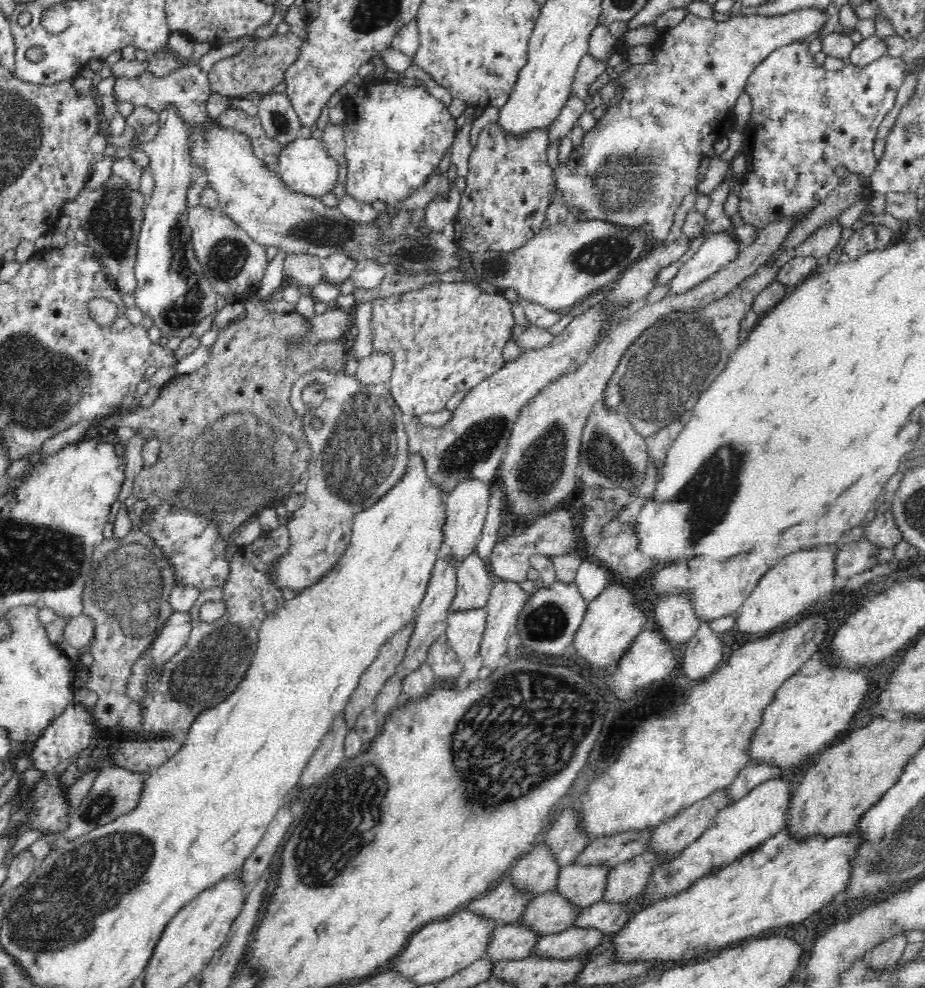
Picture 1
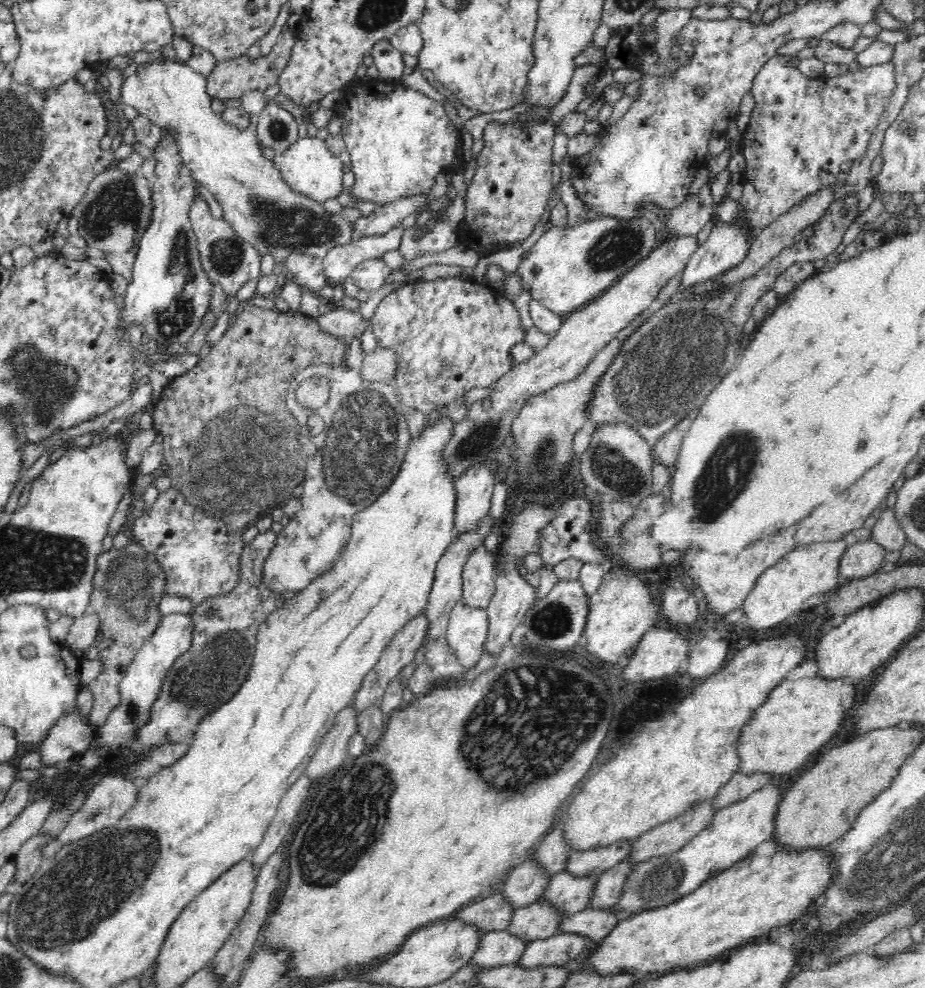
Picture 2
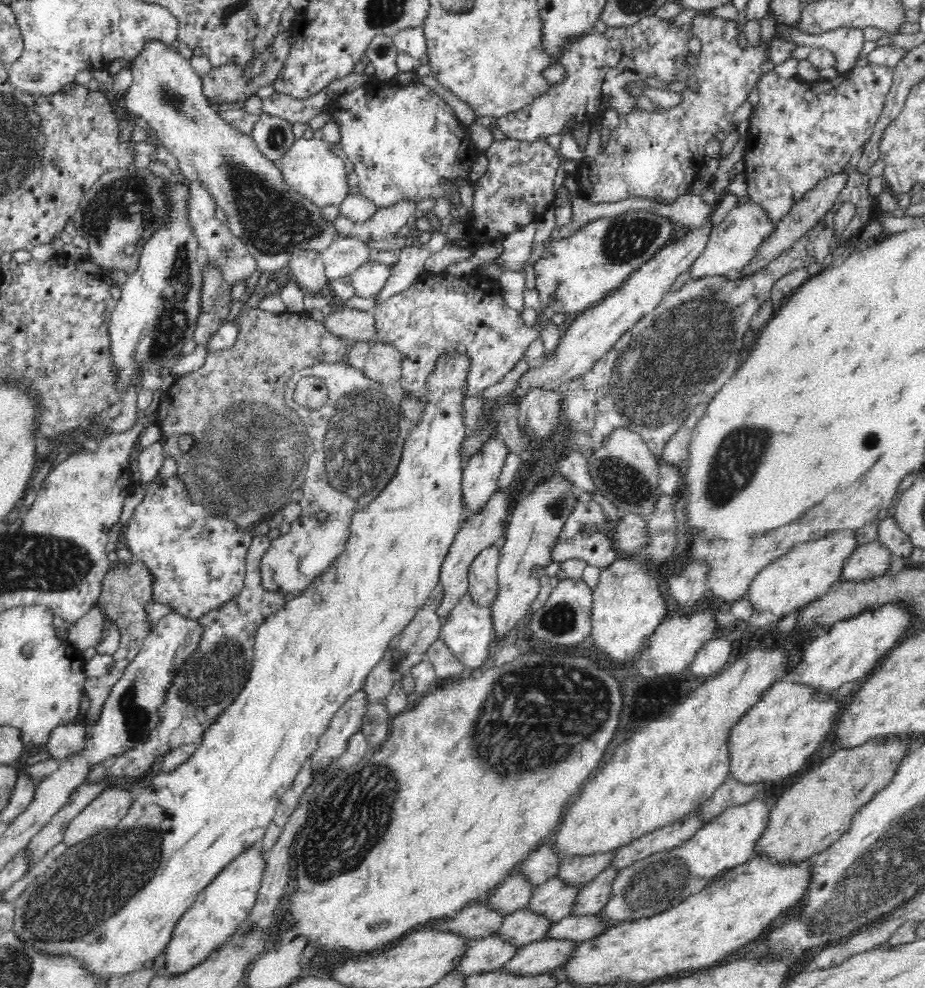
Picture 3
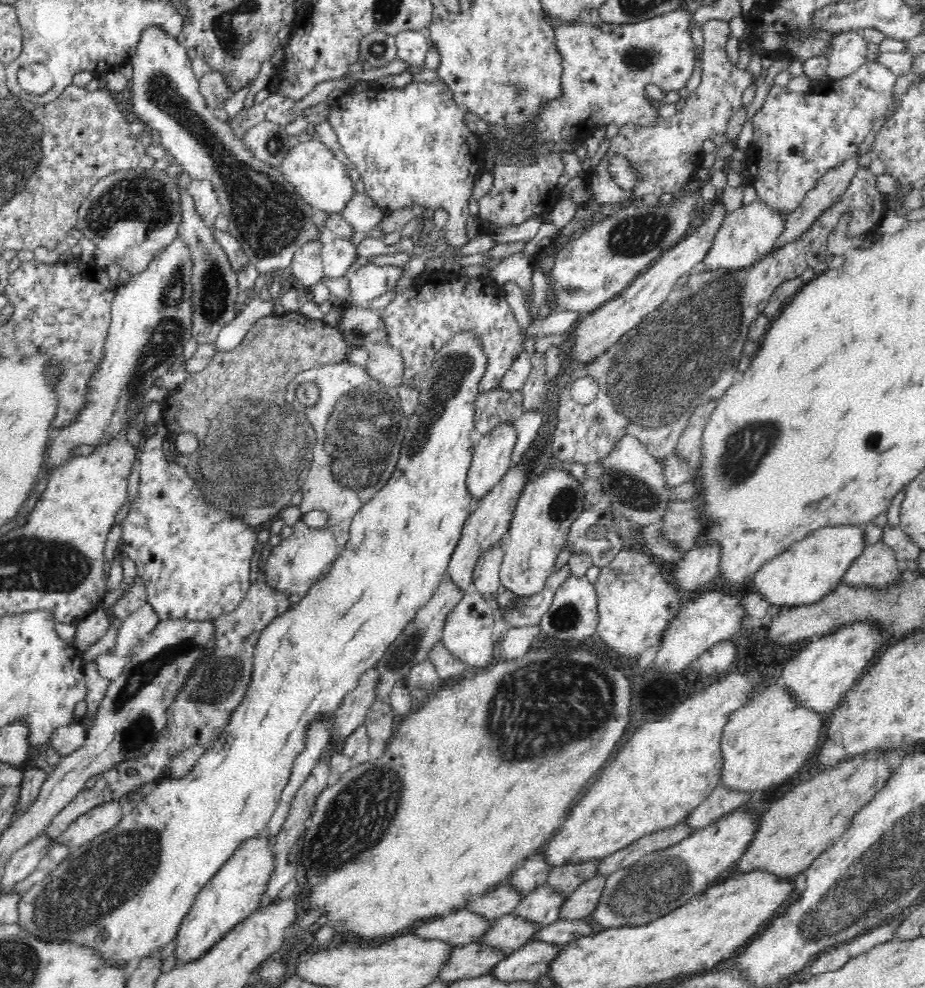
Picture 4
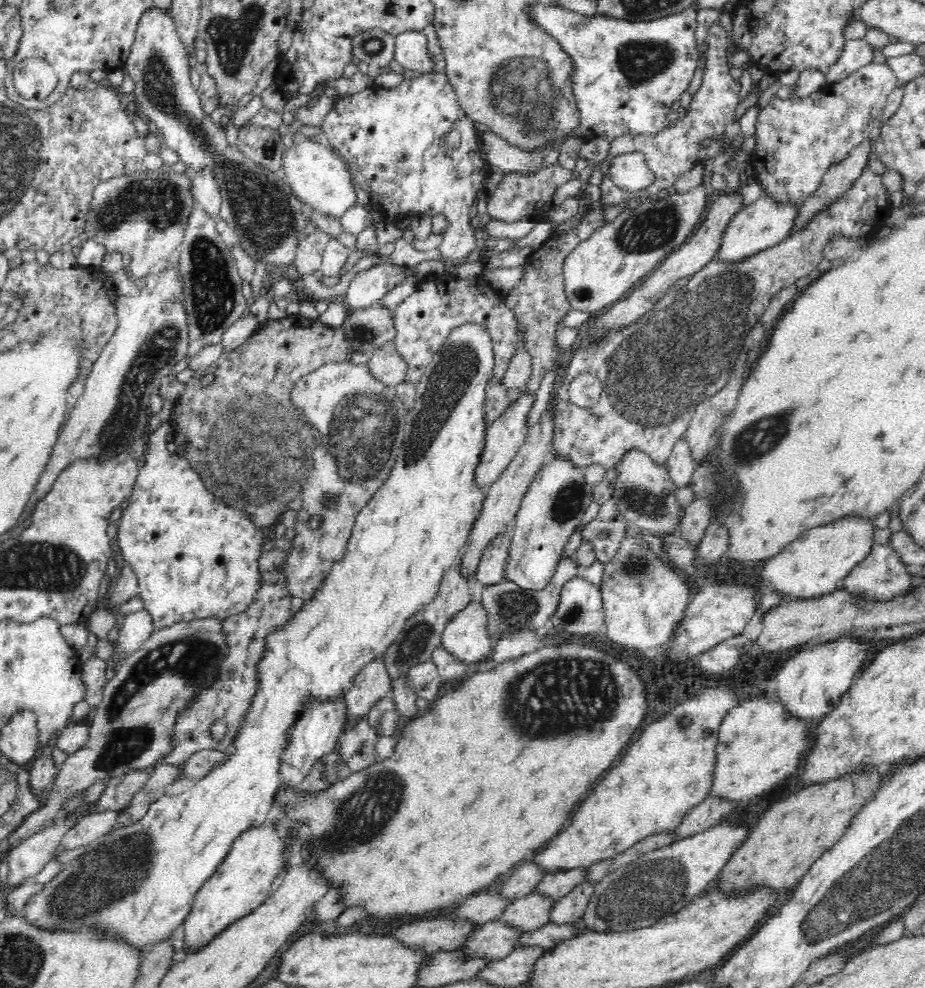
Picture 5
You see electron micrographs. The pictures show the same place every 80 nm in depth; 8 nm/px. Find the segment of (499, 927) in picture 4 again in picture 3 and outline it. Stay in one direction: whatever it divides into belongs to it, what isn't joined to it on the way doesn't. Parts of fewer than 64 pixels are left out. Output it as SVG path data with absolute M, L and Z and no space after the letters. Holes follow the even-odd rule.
M528 908L521 909L505 916L498 936L521 947L534 941L548 939L554 924L546 914L539 914Z

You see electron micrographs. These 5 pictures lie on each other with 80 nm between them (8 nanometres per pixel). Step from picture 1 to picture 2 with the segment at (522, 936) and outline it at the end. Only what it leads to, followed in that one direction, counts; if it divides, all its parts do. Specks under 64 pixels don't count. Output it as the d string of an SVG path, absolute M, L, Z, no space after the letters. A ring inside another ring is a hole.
M508 928L485 932L480 948L474 952L475 956L470 964L478 964L483 971L487 968L519 963L528 944L529 942L524 938L511 934Z

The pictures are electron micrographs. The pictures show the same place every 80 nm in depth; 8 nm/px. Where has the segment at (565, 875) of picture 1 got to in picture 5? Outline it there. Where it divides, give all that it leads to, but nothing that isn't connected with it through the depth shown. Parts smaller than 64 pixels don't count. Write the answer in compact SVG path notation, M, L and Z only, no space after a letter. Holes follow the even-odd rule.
M535 890L523 898L514 899L500 920L523 932L536 931L551 923L551 913L557 901Z

